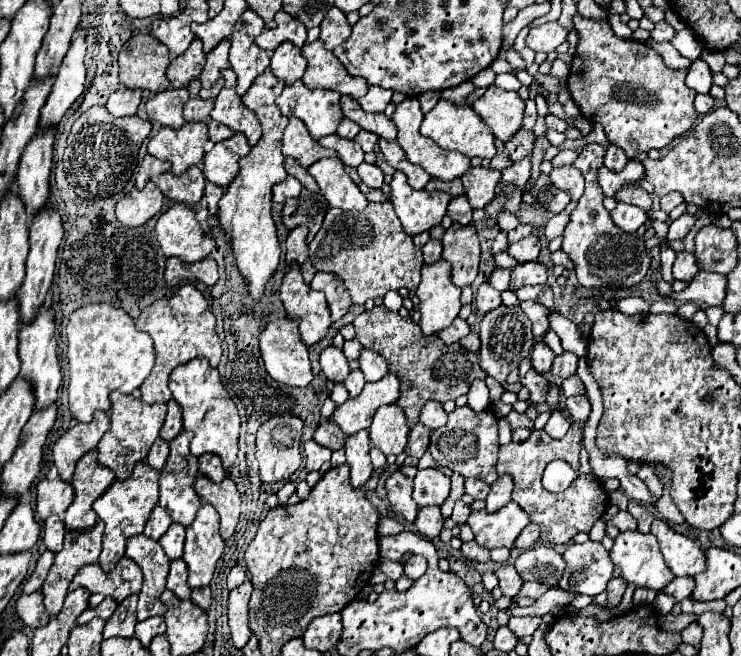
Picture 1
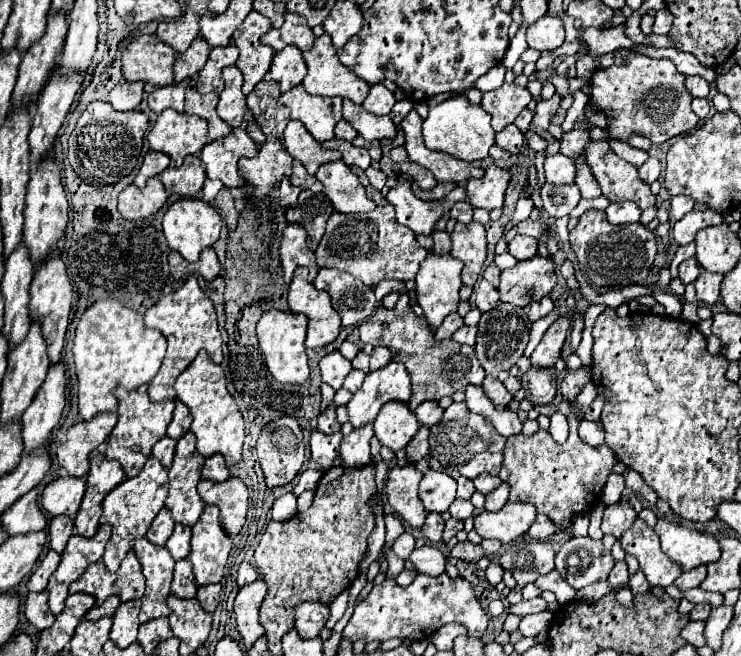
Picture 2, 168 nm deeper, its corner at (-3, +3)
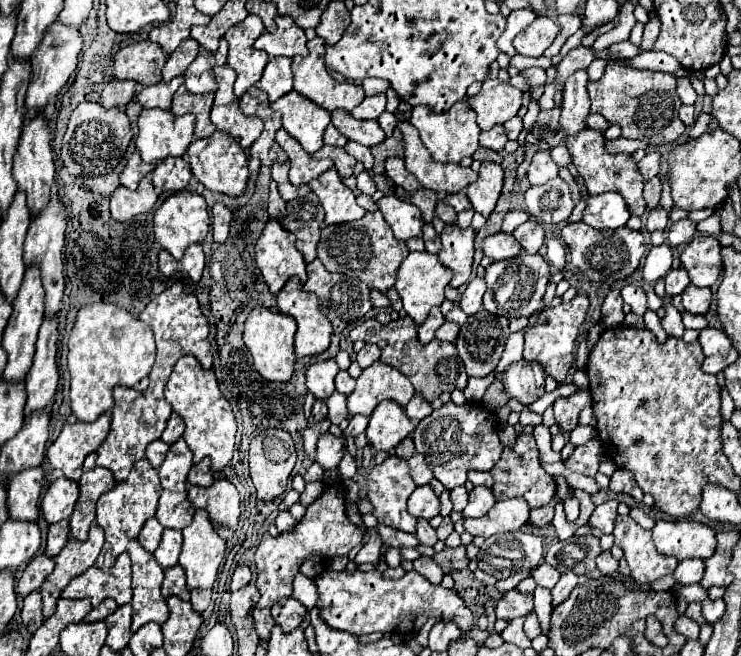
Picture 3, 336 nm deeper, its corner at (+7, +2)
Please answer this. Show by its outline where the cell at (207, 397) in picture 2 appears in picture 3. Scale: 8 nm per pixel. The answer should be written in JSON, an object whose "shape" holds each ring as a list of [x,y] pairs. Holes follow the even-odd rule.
{"shape":[[[193,355],[181,357],[165,385],[165,399],[185,421],[185,441],[193,453],[193,463],[211,457],[211,469],[221,471],[233,457],[235,447],[235,417],[229,401],[217,387],[217,377],[211,369],[203,369]]]}

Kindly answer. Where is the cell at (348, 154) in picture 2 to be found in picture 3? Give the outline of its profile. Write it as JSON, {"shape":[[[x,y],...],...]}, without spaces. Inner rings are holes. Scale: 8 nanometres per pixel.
{"shape":[[[321,147],[317,153],[313,153],[313,157],[317,159],[323,159],[323,157],[331,157],[335,161],[335,169],[339,171],[341,177],[351,177],[353,175],[353,169],[355,169],[355,159],[345,151],[345,149],[339,149],[339,147]]]}

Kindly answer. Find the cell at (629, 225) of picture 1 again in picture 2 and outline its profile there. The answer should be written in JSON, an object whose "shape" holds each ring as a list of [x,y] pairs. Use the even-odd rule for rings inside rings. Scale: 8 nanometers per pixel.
{"shape":[[[611,202],[605,210],[607,214],[607,220],[611,224],[631,224],[631,222],[639,222],[639,216],[641,216],[641,210],[639,206],[631,204],[631,202]]]}

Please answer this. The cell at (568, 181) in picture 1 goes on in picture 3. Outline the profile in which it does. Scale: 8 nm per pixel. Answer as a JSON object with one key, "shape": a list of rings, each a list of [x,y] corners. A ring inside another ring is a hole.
{"shape":[[[537,151],[533,155],[533,161],[529,165],[527,171],[527,181],[531,185],[543,185],[547,181],[551,181],[553,177],[559,175],[559,167],[555,165],[555,161],[551,159],[549,151]]]}

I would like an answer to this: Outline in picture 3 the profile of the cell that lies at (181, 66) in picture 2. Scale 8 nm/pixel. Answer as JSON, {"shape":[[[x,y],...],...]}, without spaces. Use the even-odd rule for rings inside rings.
{"shape":[[[185,39],[167,59],[165,67],[163,67],[163,79],[169,83],[173,77],[183,75],[185,69],[195,61],[199,53],[199,43],[195,39]]]}

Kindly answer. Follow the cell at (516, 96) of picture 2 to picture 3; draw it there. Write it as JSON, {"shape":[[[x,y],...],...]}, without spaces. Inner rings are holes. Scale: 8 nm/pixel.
{"shape":[[[487,79],[483,89],[469,97],[471,109],[477,113],[477,123],[483,131],[497,123],[505,123],[517,115],[521,107],[521,91],[505,81]]]}

